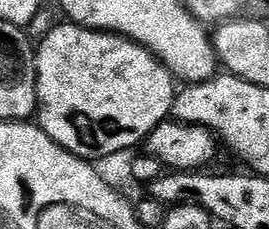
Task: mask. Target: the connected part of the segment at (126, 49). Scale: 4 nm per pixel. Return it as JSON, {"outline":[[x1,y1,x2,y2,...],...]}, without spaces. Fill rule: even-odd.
{"outline":[[62,21,54,25,46,35,42,36,36,47,36,62,38,65,38,110,36,112,37,126,42,128,52,141,56,141,66,151,74,155,79,155,81,159,87,161,99,161,106,159,109,155,118,155,121,151,133,152,134,146,145,144,146,139,162,123,171,118,174,110,174,97,176,94,176,80,171,75,170,70,163,65,158,56,153,55,148,48,133,43,125,35,115,35,104,31,93,31,91,27,82,27,78,23]]}

